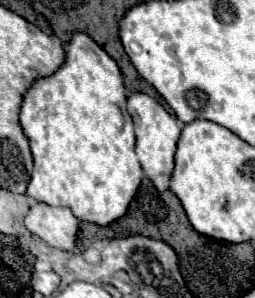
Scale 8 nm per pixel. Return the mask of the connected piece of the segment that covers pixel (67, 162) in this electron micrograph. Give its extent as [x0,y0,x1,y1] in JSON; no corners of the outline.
[19,31,143,225]

